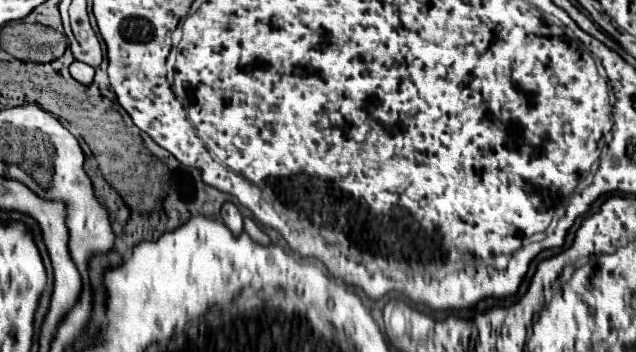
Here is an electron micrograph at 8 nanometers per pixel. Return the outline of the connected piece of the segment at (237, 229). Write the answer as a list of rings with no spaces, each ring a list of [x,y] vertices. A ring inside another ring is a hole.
[[[225,202],[223,208],[221,208],[221,220],[225,222],[225,226],[235,234],[239,236],[243,232],[243,216],[239,212],[239,208],[233,204],[233,202]]]

